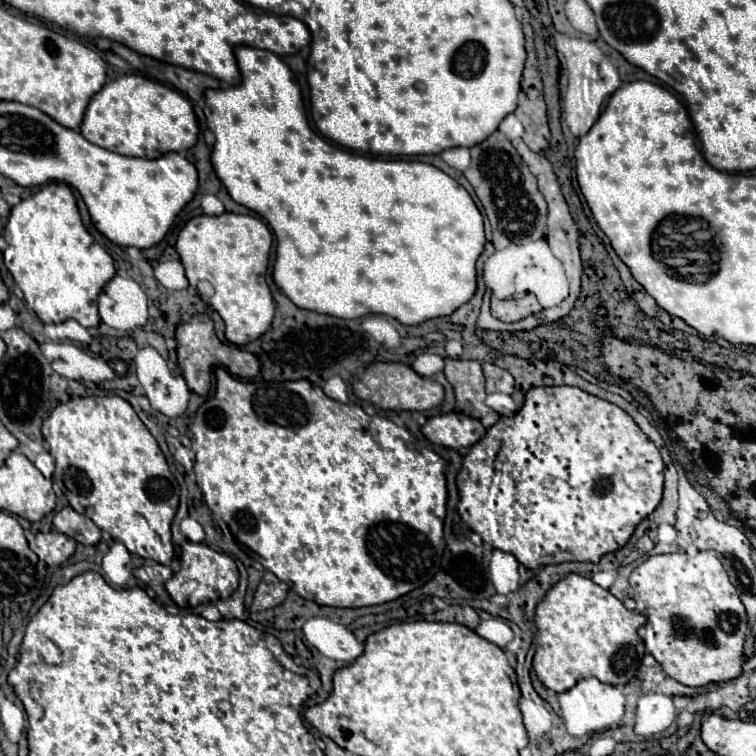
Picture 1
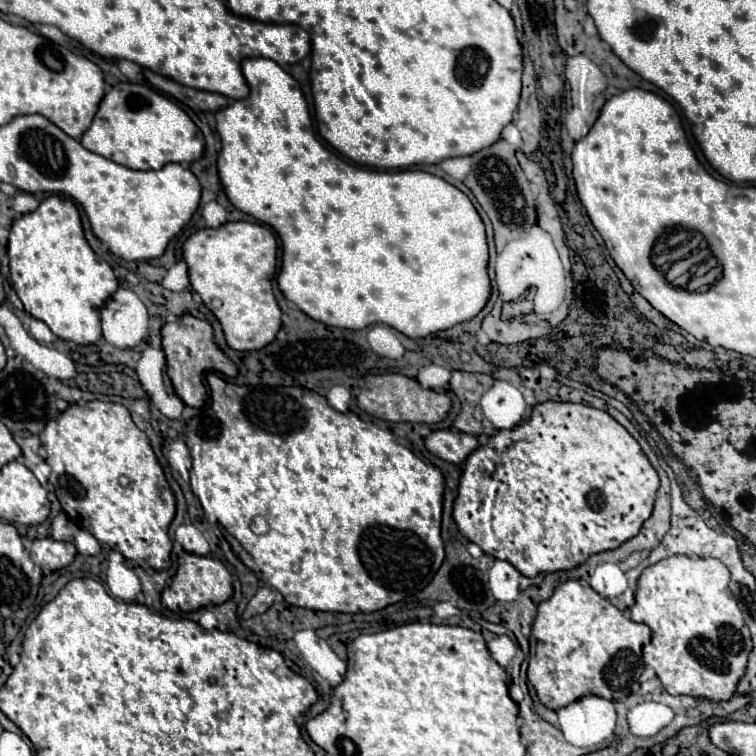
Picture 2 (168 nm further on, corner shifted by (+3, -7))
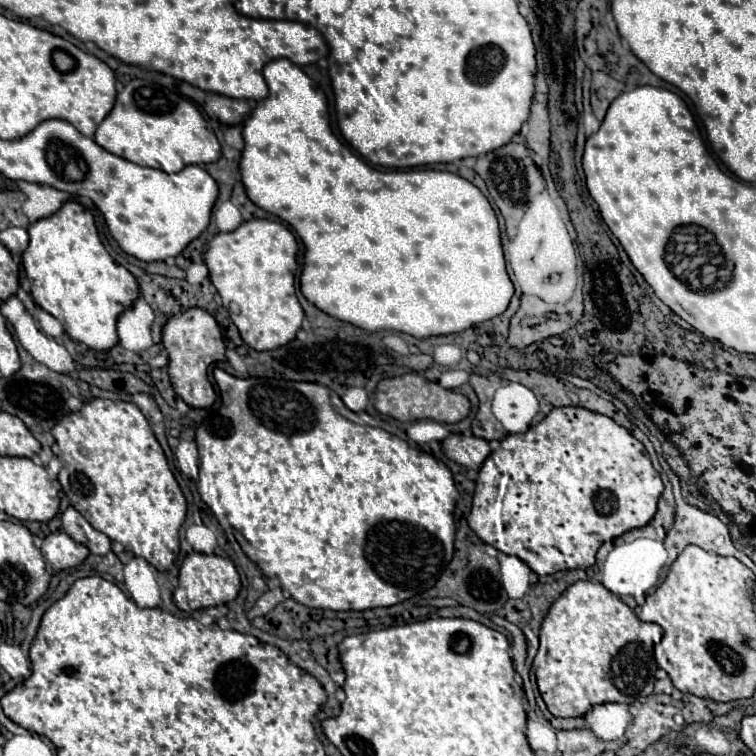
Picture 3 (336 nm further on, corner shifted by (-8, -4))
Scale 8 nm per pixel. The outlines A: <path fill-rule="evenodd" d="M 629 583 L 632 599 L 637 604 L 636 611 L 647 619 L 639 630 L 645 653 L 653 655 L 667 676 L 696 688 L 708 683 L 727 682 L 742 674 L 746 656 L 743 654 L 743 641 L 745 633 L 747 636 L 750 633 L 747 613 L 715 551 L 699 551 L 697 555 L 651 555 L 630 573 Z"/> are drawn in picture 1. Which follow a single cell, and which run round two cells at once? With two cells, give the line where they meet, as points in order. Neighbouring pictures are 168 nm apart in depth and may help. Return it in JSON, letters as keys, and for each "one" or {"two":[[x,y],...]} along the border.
{"A":"one"}

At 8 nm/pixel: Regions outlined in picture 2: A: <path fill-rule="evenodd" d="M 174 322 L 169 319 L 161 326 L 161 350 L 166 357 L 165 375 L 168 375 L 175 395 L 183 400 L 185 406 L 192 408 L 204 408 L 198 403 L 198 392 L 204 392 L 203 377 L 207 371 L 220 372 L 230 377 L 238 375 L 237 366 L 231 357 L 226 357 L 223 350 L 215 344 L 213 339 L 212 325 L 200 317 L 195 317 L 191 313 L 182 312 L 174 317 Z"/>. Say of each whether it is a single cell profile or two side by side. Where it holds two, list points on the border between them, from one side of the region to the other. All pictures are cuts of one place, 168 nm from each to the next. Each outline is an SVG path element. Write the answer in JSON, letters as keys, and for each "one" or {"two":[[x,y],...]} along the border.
{"A":"one"}

